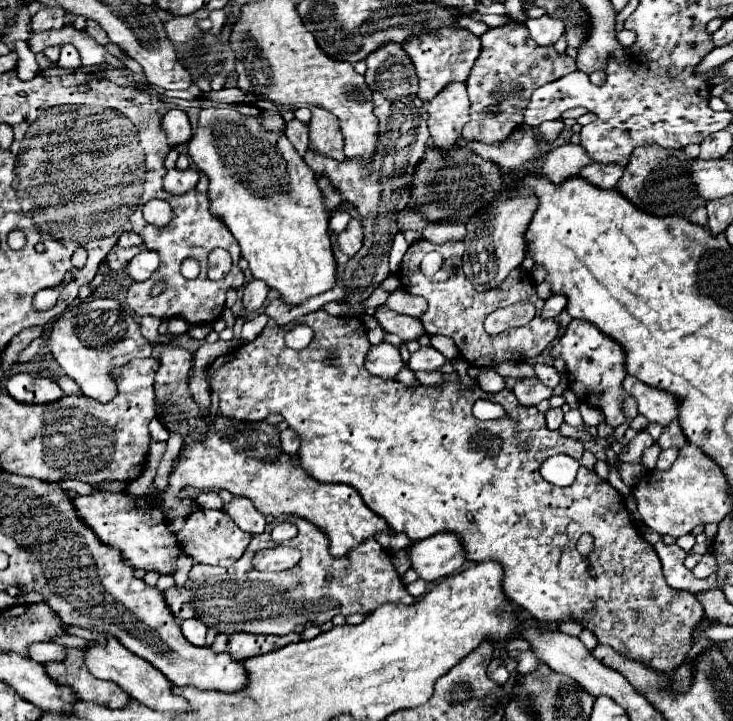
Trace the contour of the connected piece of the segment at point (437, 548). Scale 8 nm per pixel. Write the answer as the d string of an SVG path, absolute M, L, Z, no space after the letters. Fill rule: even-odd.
M439 532L427 540L419 540L409 550L409 558L411 566L427 582L459 572L467 560L465 546L455 532Z

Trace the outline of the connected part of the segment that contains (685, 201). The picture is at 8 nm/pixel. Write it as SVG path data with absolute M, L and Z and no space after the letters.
M657 144L639 146L633 150L631 160L625 168L625 174L617 182L617 190L627 196L637 208L655 214L655 216L689 216L695 208L705 206L707 202L699 196L697 186L691 182L689 166L691 158L687 158L683 148L661 148Z

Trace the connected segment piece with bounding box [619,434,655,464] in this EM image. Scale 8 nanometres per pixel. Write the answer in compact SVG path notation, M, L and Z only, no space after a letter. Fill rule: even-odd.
M637 434L629 444L627 444L627 454L621 454L621 462L631 462L631 464L641 464L643 450L647 450L655 440L649 434Z

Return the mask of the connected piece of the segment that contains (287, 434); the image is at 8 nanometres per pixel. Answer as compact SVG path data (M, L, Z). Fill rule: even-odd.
M287 428L287 430L281 432L281 448L283 448L283 452L287 456L295 456L297 454L297 450L299 450L299 438L297 438L297 434L293 430Z

